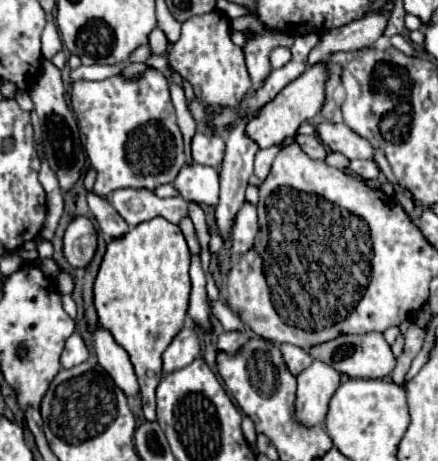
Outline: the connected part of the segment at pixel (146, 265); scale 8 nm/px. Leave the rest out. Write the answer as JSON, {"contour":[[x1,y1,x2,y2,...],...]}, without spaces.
{"contour":[[152,218,108,242,94,282,98,322,108,328,114,340,130,354,148,422,156,420,154,392,162,380,162,352,184,326,190,296,188,268,190,250,180,226,166,218]]}

